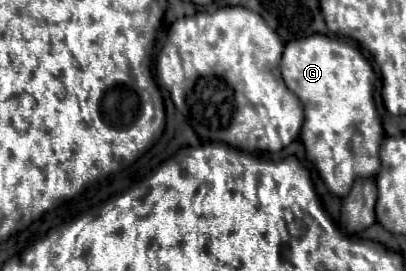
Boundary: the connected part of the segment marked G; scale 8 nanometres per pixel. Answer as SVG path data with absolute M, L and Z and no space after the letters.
M314 34L314 36L302 38L302 40L292 40L292 42L288 42L286 48L284 48L284 54L282 54L282 56L284 56L284 76L282 76L282 78L284 78L286 86L300 98L300 102L302 102L302 106L304 106L304 126L302 126L302 134L300 134L300 138L302 138L303 145L306 146L306 156L308 156L308 160L318 168L318 172L320 172L322 180L326 182L328 190L330 190L332 194L344 198L344 196L350 192L352 182L354 182L358 176L362 176L362 178L372 178L372 176L378 174L378 168L380 168L380 156L378 156L378 150L380 150L380 142L382 142L382 134L384 134L384 130L382 130L380 118L378 118L378 114L376 114L374 98L372 98L372 92L374 92L374 70L372 70L370 62L362 56L362 52L360 52L356 46L352 46L350 42L338 40L338 38L328 38L328 36L324 36L324 34Z

